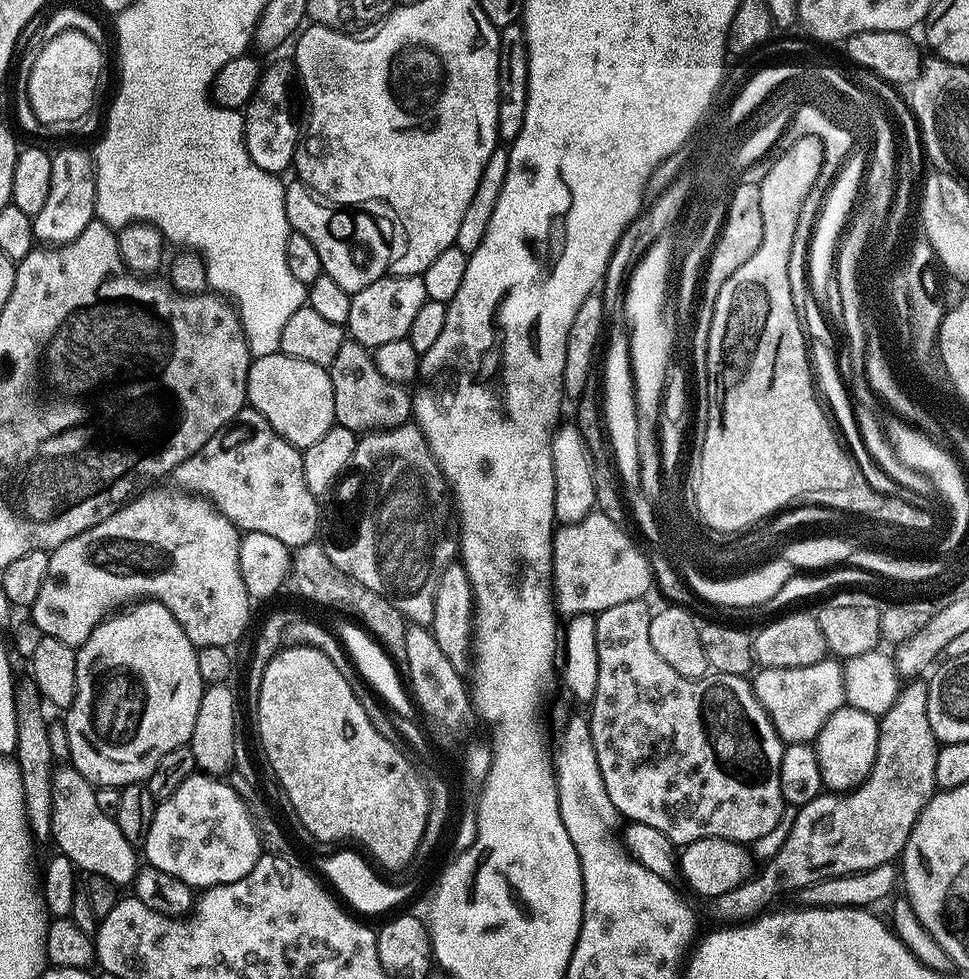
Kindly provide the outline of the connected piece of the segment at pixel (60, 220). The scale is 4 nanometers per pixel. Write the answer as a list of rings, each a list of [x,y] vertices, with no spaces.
[[[60,148],[51,153],[52,165],[50,166],[50,195],[46,198],[42,210],[32,217],[32,229],[37,241],[44,246],[59,246],[69,244],[96,216],[96,166],[91,155],[88,156],[80,148]]]

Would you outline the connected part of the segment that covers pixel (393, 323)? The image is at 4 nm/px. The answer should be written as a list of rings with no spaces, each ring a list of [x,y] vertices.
[[[385,274],[382,278],[378,278],[378,282],[370,282],[366,290],[352,293],[350,318],[346,325],[347,335],[369,350],[374,350],[386,342],[405,339],[418,310],[428,299],[423,275]]]

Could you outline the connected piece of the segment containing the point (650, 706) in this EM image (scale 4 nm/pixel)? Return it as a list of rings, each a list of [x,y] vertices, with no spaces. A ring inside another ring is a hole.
[[[644,598],[621,602],[619,606],[610,606],[610,610],[601,612],[595,617],[598,686],[590,705],[592,713],[586,719],[586,725],[593,738],[594,754],[597,755],[598,770],[601,771],[602,781],[605,782],[606,794],[610,794],[610,802],[625,821],[654,826],[654,830],[662,830],[662,834],[666,834],[666,838],[670,838],[677,846],[685,846],[706,838],[728,839],[738,845],[751,845],[766,834],[770,834],[774,826],[778,826],[780,816],[786,807],[778,782],[778,770],[782,766],[785,741],[776,733],[772,719],[758,702],[755,690],[745,677],[712,672],[700,680],[687,680],[682,678],[682,674],[678,674],[678,670],[666,666],[665,660],[658,655],[658,650],[650,646],[650,622],[653,609],[648,608],[648,602]]]

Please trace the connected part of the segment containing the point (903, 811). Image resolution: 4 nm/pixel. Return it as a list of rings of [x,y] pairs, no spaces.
[[[920,678],[907,683],[901,689],[894,706],[884,716],[879,717],[878,723],[878,750],[868,777],[850,792],[828,790],[815,796],[809,804],[799,805],[796,808],[794,826],[790,826],[790,834],[786,834],[786,842],[782,842],[778,854],[771,856],[765,863],[768,865],[765,866],[764,873],[757,880],[741,883],[731,892],[718,897],[722,915],[738,918],[737,920],[755,917],[761,910],[769,907],[768,896],[782,891],[783,888],[799,890],[826,878],[844,876],[847,872],[865,872],[874,866],[893,863],[903,853],[910,838],[910,830],[914,830],[914,822],[918,822],[922,810],[937,791],[935,766],[938,741],[934,730],[930,730],[927,683]]]

